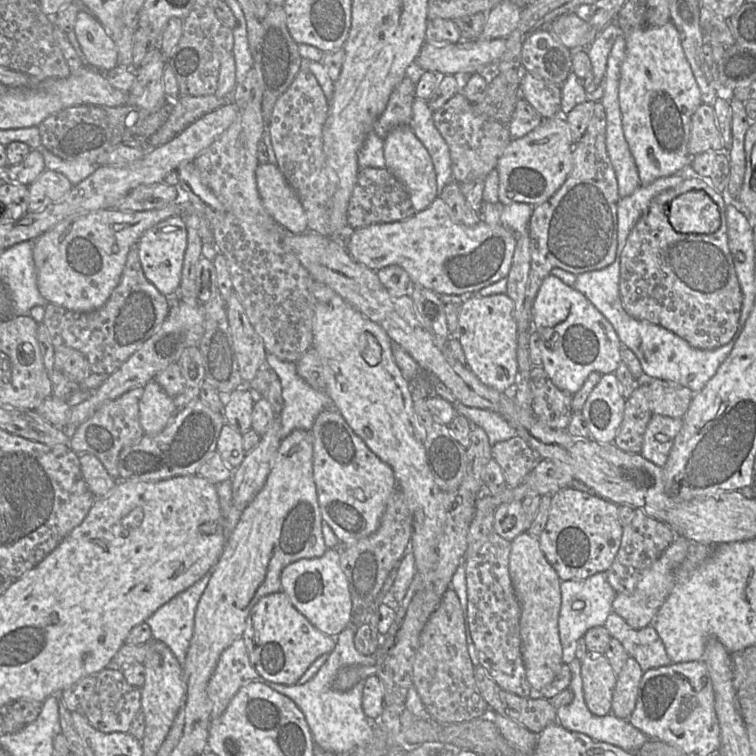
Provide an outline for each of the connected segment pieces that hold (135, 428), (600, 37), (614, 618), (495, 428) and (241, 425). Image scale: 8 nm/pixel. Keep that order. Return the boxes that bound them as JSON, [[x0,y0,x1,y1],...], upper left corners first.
[[70,387,144,480],[586,21,622,86],[604,611,671,671],[454,403,517,446],[223,385,255,435]]

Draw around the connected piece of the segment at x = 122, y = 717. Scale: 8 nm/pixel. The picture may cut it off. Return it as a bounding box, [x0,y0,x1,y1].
[84,665,141,733]

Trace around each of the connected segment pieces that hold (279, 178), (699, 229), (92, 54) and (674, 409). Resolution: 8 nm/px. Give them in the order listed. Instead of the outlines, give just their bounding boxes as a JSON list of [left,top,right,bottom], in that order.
[[256,164,308,234],[668,192,720,234],[74,13,118,74],[649,379,694,418]]

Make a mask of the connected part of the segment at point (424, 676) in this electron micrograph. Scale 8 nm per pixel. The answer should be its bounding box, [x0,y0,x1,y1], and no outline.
[413,587,489,723]

